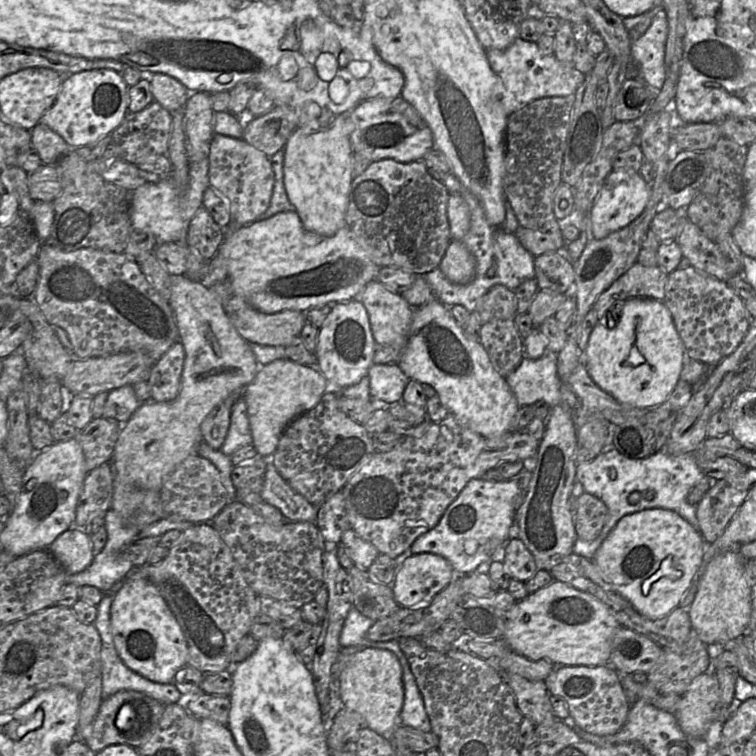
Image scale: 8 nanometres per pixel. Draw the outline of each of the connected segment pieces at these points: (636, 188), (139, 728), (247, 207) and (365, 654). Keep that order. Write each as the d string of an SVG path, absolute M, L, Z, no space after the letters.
M626 170L611 171L606 177L589 212L591 237L599 240L629 225L642 214L650 194L651 187L644 181L640 172Z
M132 690L119 691L103 699L91 725L91 733L84 743L95 753L110 745L128 745L139 748L154 733L165 710L165 705L150 696Z
M215 134L210 144L209 186L229 202L232 220L246 226L260 220L268 209L275 183L270 157L243 139Z
M364 647L349 656L338 675L339 695L344 706L361 715L364 727L391 740L404 702L402 667L398 657L381 648Z

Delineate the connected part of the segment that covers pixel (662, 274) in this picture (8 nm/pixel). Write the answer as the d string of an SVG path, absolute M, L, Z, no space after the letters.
M636 262L629 270L615 280L608 289L597 297L593 309L596 312L598 322L607 326L604 315L617 304L630 298L652 298L664 301L667 277L668 274L659 265L648 267Z

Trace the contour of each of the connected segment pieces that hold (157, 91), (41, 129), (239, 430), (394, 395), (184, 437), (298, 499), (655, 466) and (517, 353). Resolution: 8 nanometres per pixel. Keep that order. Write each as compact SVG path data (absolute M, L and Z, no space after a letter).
M162 73L151 75L150 86L154 101L169 112L183 109L190 94L178 80Z
M42 122L31 130L31 145L37 151L43 165L56 164L71 150L71 147L56 132Z
M242 393L242 398L239 398L233 407L230 427L220 451L231 456L238 448L252 444L253 437L247 413L247 404Z
M396 363L372 364L367 377L371 399L388 408L390 404L402 401L410 380Z
M185 274L170 275L170 278L169 304L177 323L179 341L185 349L180 392L171 401L143 403L130 420L123 424L110 462L113 474L117 474L122 483L154 491L161 490L165 478L173 473L188 456L198 454L198 446L203 441L200 427L206 416L231 393L243 392L245 387L254 380L260 368L250 343L237 332L215 292L198 281L192 281Z
M267 459L262 499L278 508L288 521L313 522L317 524L318 508L296 492Z
M605 447L593 460L577 464L576 480L579 481L586 493L592 494L602 500L608 509L608 520L600 535L593 541L577 539L573 546L573 553L592 560L597 549L618 521L625 515L645 509L663 508L676 512L679 508L690 509L688 494L690 490L707 477L697 466L694 454L670 455L663 450L642 459L629 458L613 447Z
M494 319L483 323L480 343L494 369L504 378L526 357L524 339L520 336L514 319Z

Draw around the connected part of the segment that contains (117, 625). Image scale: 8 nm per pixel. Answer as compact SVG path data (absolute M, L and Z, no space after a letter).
M134 566L113 596L111 628L114 645L121 660L132 671L153 682L170 684L177 671L187 665L187 642L158 588L134 574L135 571Z

